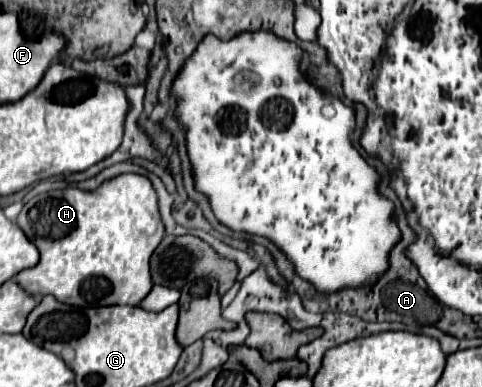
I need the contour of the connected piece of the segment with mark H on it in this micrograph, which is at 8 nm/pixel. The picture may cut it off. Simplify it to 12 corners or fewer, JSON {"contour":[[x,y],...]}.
{"contour":[[121,174],[37,194],[17,274],[71,306],[139,306],[165,238],[157,192]]}

